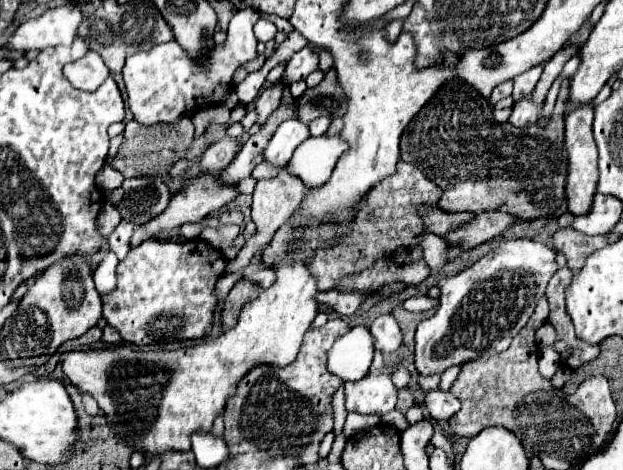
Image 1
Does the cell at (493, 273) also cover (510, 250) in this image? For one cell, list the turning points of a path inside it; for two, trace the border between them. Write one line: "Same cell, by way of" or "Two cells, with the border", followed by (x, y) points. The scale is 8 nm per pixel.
Same cell, by way of (498, 259)

